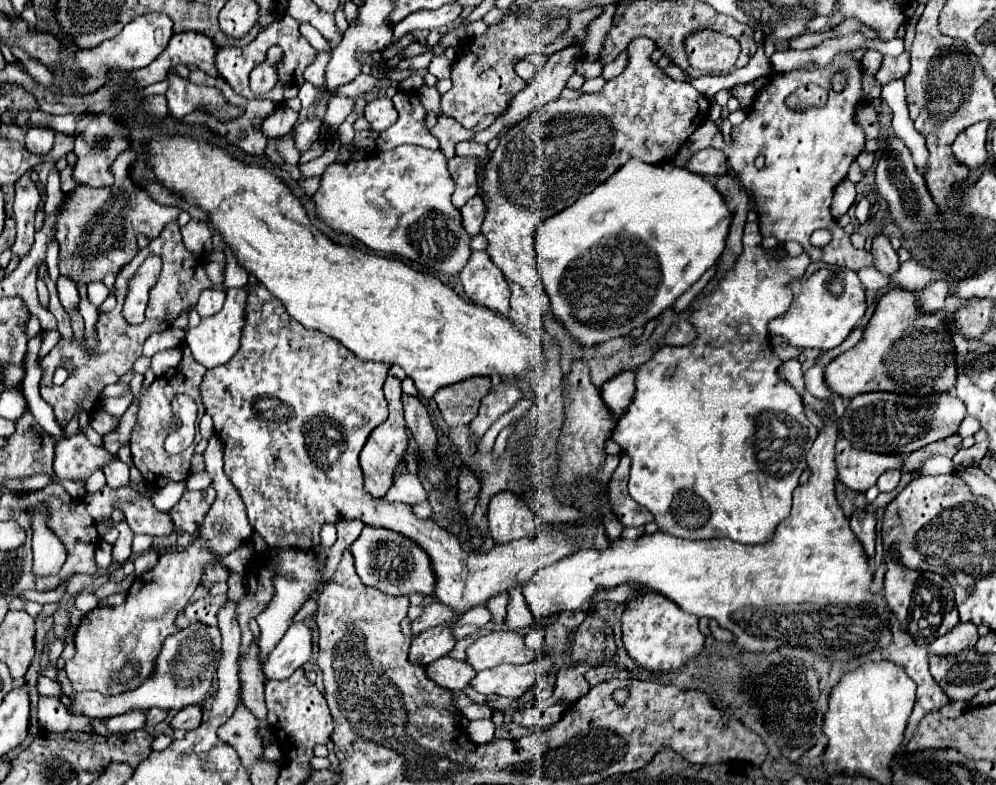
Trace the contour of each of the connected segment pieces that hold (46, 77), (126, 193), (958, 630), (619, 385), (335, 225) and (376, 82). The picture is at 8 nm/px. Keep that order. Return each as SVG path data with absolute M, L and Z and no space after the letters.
M27 60L25 62L25 66L27 66L27 72L29 72L29 76L33 76L41 86L51 86L53 82L55 82L55 78L53 78L53 74L41 64L41 62L35 62L35 60Z
M127 150L113 162L115 184L109 188L91 188L77 186L73 194L67 198L67 206L57 220L57 240L59 240L59 256L69 258L69 278L77 284L89 284L95 280L103 280L107 272L119 272L125 264L133 260L139 252L137 234L143 232L149 238L161 234L163 226L177 220L179 208L163 206L155 202L145 188L133 184L129 172L133 162L137 160L137 152Z
M973 623L957 624L951 632L947 632L945 636L937 638L931 644L931 652L939 654L939 656L947 656L947 654L959 654L961 650L975 646L979 640L978 627Z
M623 372L623 374L619 374L613 380L603 384L601 398L603 398L605 406L611 408L617 416L621 416L625 412L625 396L627 396L627 406L633 400L633 394L635 394L633 376L635 376L633 372Z
M399 146L359 162L329 164L313 200L317 218L335 232L353 236L373 252L401 256L455 276L471 256L471 238L461 224L459 210L451 204L453 190L447 160L439 150Z
M361 73L349 84L339 87L336 96L349 96L356 98L360 94L378 91L383 87L383 79L375 79L370 74Z

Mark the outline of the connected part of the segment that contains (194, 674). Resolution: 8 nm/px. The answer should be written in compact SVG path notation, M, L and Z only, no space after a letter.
M191 622L189 628L183 628L181 632L169 636L163 644L163 650L157 658L155 664L155 674L147 678L139 688L105 698L99 692L79 692L73 696L71 706L67 708L75 716L87 716L87 718L107 718L107 716L117 716L125 714L129 710L149 710L153 706L157 708L173 708L181 710L191 704L201 704L203 698L211 690L213 676L217 672L217 662L221 654L221 638L219 630L205 626L201 622Z

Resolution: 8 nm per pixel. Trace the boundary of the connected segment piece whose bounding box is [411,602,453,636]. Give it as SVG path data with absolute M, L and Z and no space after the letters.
M431 602L423 608L423 614L419 618L415 618L411 622L411 630L413 630L413 636L437 626L437 624L443 624L447 622L449 618L453 618L453 610L449 610L447 606L443 606L441 602Z

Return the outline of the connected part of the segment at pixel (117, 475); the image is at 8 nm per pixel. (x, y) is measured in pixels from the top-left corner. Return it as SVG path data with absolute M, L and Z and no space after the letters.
M113 456L101 470L111 488L123 488L129 484L129 466L123 464L117 456Z

